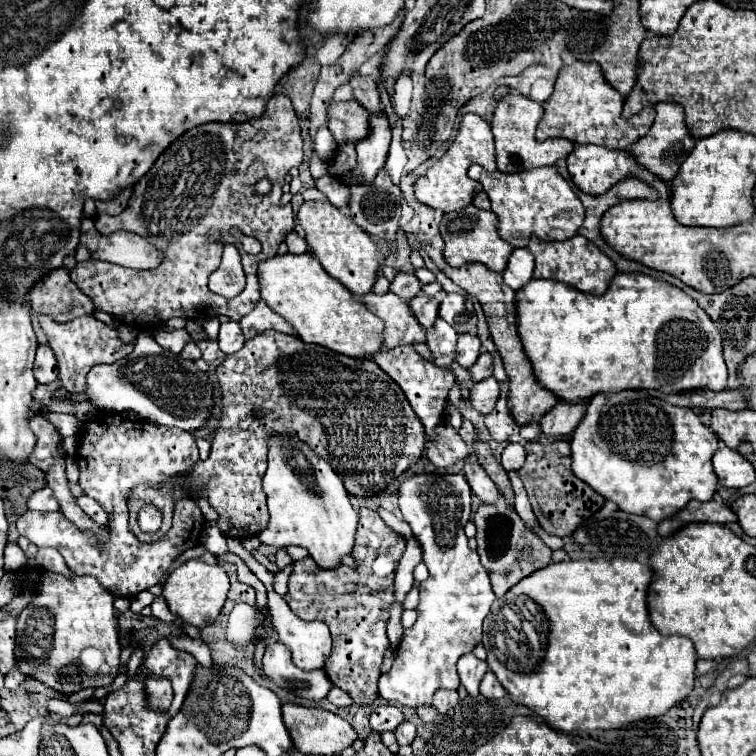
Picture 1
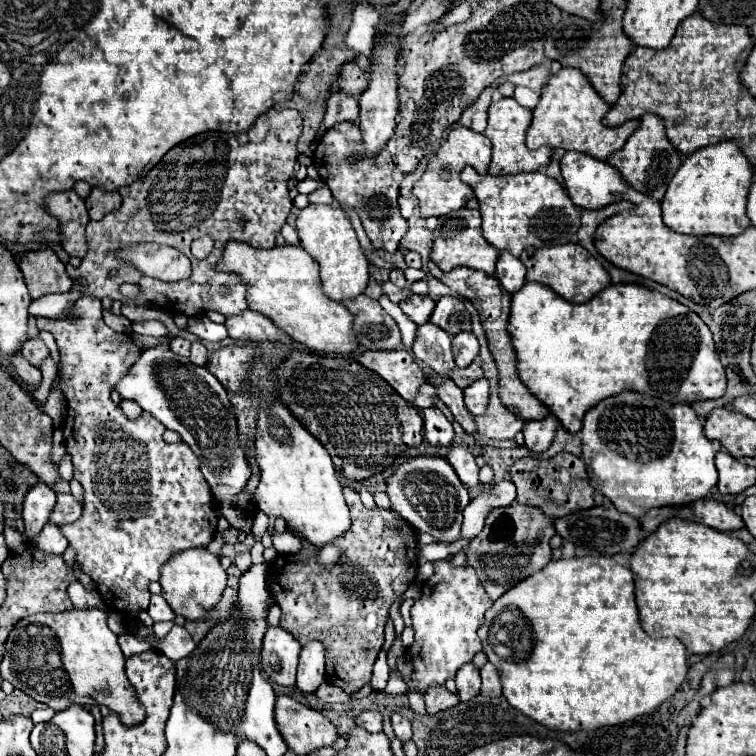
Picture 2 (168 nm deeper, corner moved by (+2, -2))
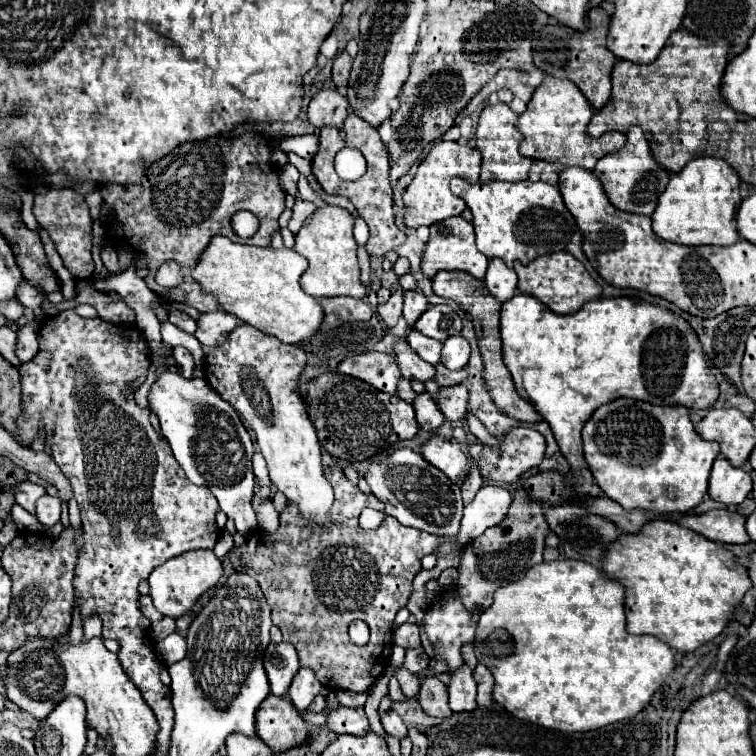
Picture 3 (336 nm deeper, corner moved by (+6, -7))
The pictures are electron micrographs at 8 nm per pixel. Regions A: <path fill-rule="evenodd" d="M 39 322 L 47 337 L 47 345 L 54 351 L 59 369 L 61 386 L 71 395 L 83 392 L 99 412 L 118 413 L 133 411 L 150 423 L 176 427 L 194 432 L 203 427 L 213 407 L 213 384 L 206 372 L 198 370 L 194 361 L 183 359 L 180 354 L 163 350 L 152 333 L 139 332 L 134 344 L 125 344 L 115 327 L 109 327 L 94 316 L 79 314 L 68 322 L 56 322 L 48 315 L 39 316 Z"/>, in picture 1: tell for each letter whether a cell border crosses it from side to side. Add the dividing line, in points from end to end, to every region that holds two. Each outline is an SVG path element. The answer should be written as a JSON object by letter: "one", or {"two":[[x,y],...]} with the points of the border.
{"A":{"two":[[133,344],[132,349],[124,357],[111,363],[94,364],[85,374],[83,392]]}}

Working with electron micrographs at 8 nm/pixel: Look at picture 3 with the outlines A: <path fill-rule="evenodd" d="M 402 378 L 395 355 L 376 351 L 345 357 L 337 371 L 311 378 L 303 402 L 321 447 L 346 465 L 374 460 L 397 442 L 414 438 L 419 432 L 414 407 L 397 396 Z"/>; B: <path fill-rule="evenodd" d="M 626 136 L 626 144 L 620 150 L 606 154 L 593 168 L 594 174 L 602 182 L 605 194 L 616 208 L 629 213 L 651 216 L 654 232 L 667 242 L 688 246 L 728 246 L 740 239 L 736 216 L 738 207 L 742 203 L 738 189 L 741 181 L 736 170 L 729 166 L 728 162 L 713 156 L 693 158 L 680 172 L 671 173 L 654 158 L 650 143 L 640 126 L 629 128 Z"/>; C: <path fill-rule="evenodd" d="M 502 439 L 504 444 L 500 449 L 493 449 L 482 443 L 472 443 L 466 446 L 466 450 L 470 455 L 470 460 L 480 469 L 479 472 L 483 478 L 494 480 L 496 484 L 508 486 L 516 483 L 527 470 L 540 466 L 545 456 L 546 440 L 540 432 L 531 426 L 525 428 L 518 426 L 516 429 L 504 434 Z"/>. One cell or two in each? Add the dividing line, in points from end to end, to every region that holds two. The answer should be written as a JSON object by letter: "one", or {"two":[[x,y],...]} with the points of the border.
{"A":{"two":[[337,372],[358,377],[381,391],[396,395]]},"B":{"two":[[671,173],[663,191],[658,196],[658,201],[651,215]]},"C":"one"}

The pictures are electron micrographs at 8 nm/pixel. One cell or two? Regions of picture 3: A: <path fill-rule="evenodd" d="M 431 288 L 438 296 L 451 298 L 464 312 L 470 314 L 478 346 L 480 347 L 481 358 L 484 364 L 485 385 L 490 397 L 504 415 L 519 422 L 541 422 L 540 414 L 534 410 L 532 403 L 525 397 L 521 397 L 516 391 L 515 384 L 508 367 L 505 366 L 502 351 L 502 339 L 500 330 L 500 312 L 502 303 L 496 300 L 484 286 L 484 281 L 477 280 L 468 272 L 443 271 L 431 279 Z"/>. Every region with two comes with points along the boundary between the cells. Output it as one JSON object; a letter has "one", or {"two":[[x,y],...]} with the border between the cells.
{"A":"one"}

